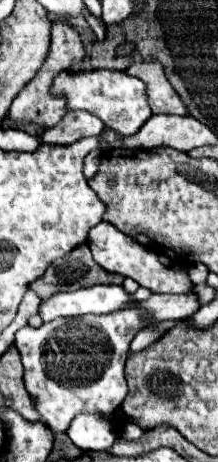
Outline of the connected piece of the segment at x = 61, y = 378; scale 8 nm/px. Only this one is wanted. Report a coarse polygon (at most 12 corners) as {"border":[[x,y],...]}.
{"border":[[199,296],[23,326],[17,350],[43,422],[113,414],[141,330],[197,312]]}

